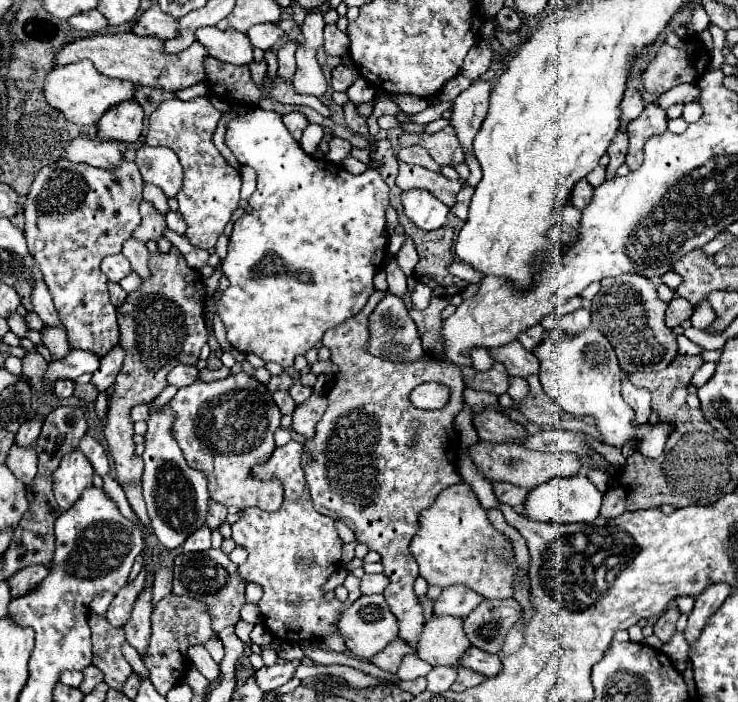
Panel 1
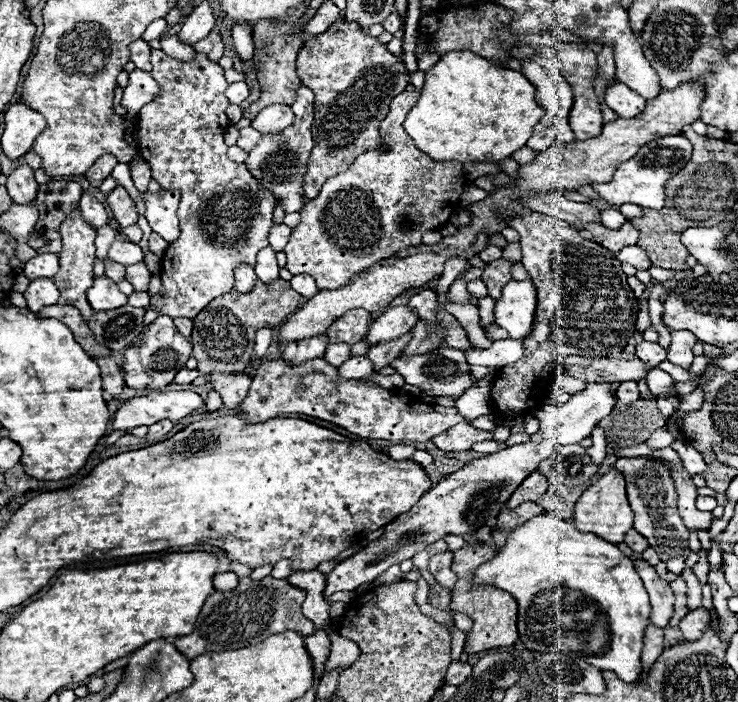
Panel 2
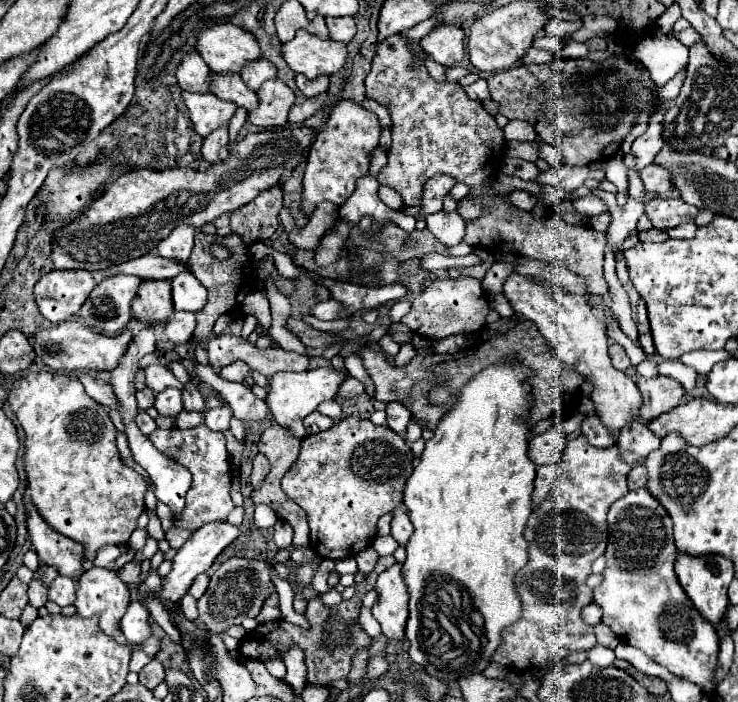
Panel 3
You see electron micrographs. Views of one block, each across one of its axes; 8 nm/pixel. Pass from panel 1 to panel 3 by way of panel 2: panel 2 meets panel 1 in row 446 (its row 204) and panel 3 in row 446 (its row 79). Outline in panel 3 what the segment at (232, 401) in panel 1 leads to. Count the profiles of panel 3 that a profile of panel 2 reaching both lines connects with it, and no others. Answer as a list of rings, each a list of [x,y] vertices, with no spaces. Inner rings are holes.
[[[200,424],[200,426],[190,428],[190,430],[178,430],[178,428],[160,430],[158,428],[150,434],[150,440],[162,454],[180,462],[192,474],[192,488],[186,494],[186,508],[180,514],[180,518],[174,518],[174,524],[180,528],[198,530],[206,522],[226,520],[228,512],[234,508],[234,502],[230,498],[232,468],[228,462],[224,434],[212,432],[208,426]]]

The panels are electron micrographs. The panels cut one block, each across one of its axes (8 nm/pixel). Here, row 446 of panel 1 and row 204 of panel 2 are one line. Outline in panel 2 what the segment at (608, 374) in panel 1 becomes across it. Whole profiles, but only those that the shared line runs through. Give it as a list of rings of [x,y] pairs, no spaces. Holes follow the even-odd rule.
[[[682,134],[662,136],[660,140],[652,140],[652,142],[644,144],[634,158],[622,162],[616,168],[616,172],[608,184],[596,184],[594,188],[602,200],[616,204],[616,206],[638,204],[642,208],[660,210],[660,208],[664,208],[664,184],[666,184],[666,180],[670,180],[676,172],[680,172],[684,168],[684,164],[688,164],[690,156],[692,156],[692,144],[686,136],[682,136]]]

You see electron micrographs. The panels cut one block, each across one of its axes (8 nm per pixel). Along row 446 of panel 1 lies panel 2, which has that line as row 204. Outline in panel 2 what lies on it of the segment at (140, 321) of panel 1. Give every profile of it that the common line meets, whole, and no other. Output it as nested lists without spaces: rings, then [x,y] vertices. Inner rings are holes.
[[[116,186],[108,194],[108,206],[114,212],[114,218],[120,222],[122,228],[130,226],[130,224],[136,224],[136,220],[138,220],[136,206],[134,206],[132,198],[128,196],[128,192],[122,186]]]

